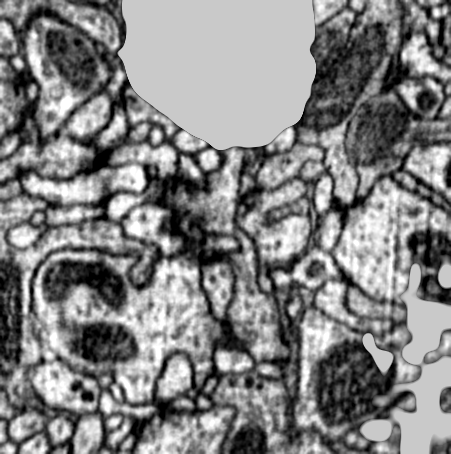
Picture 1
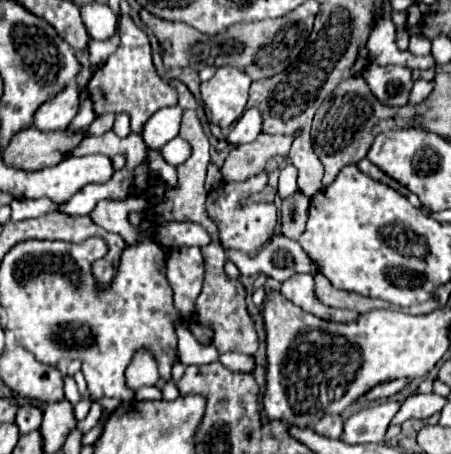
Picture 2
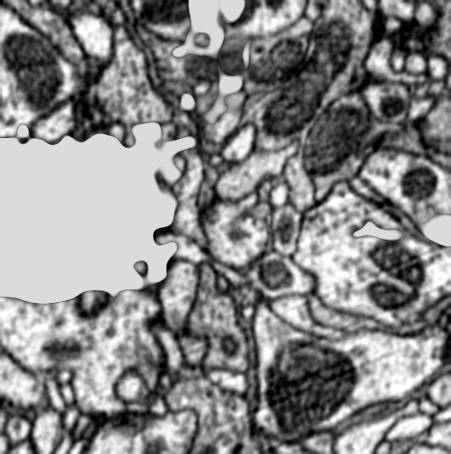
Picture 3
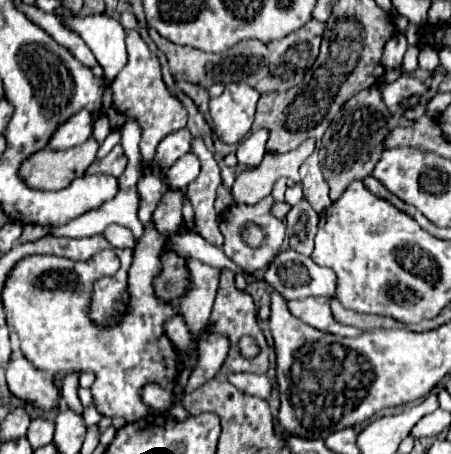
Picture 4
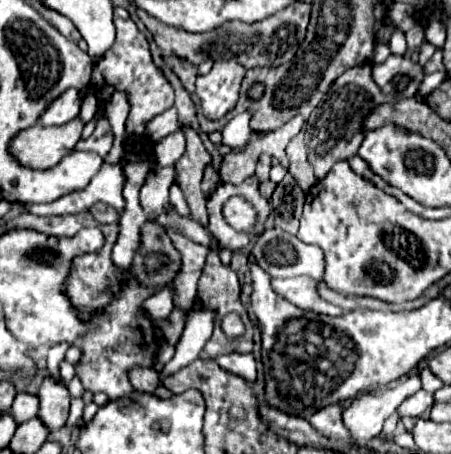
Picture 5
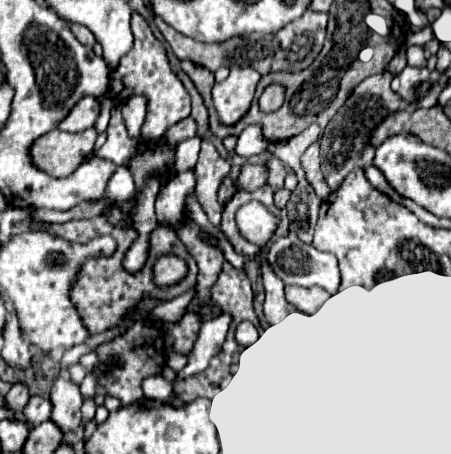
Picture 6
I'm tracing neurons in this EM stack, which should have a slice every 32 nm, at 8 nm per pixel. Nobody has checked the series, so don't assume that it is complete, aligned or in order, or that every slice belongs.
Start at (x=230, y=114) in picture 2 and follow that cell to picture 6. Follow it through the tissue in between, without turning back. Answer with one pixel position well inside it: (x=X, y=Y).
(x=232, y=98)

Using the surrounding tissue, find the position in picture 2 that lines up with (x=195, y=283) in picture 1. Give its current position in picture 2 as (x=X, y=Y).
(x=161, y=274)

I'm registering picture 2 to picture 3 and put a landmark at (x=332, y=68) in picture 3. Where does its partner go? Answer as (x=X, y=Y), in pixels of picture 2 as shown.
(x=338, y=50)

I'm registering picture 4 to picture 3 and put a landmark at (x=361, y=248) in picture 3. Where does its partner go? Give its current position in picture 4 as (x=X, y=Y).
(x=377, y=246)

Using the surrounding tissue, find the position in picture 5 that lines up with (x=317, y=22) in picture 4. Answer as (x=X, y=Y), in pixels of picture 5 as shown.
(x=303, y=1)

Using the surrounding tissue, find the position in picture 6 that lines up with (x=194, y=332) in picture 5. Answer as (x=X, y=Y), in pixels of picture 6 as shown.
(x=206, y=340)

